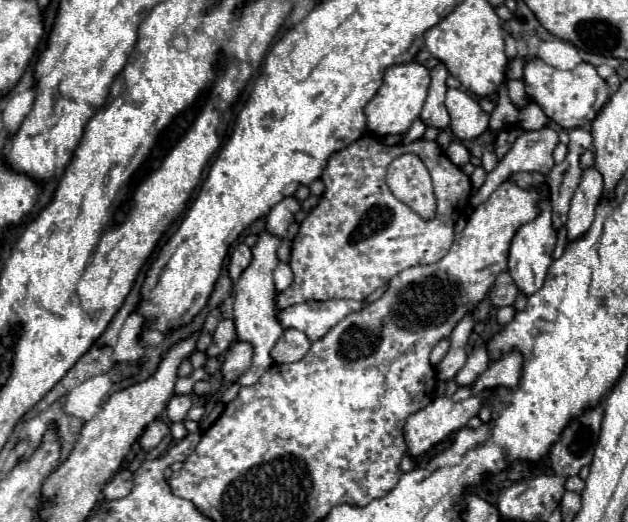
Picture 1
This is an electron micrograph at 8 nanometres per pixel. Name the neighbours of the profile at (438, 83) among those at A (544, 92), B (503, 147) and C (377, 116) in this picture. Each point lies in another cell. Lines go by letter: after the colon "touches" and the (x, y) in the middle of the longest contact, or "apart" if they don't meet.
A: apart
B: apart
C: touches (426, 94)

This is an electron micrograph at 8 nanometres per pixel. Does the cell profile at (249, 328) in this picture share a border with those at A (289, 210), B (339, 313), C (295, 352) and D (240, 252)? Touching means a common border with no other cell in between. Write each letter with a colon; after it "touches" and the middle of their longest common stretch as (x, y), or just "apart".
A: touches (273, 233)
B: touches (279, 320)
C: touches (273, 346)
D: touches (246, 266)

